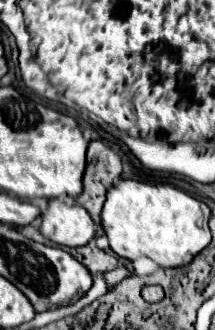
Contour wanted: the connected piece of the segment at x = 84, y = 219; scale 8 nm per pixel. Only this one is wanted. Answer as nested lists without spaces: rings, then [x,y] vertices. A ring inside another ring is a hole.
[[[52,199],[48,211],[42,213],[40,231],[46,239],[58,245],[80,247],[94,237],[96,225],[84,207]]]

